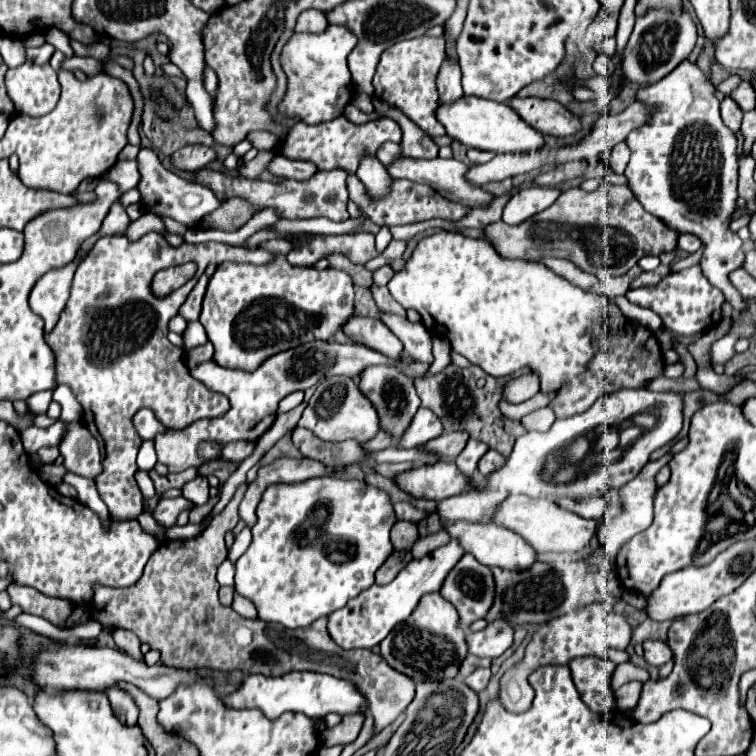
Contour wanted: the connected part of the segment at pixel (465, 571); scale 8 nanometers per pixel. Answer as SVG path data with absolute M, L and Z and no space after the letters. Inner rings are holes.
M466 553L448 573L440 595L458 609L460 623L466 629L472 621L486 619L488 609L496 597L492 569L480 565L476 557Z

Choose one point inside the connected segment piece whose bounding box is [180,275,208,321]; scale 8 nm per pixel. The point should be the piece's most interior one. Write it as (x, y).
(190, 310)

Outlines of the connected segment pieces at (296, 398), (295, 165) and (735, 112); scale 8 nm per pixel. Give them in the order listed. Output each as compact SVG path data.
M296 391L296 393L288 395L288 397L284 397L284 401L280 401L280 409L278 409L278 413L286 413L286 411L298 407L298 405L302 403L302 399L304 399L304 393L302 393L302 391Z
M276 155L272 159L272 163L268 165L268 169L274 175L282 175L282 177L296 179L296 181L306 181L308 177L312 177L318 171L312 161L294 161L284 155Z
M724 97L720 103L720 113L722 113L722 121L736 133L740 129L740 121L744 115L740 105L736 105L730 97Z

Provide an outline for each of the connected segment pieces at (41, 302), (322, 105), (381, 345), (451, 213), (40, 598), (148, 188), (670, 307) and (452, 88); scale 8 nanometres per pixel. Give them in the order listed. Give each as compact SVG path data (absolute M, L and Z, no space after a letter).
M68 263L62 269L52 269L46 275L42 275L32 293L30 293L30 307L36 311L44 321L46 329L44 333L50 333L58 321L60 311L66 305L68 299L68 289L72 283L72 275L76 271L78 263Z
M330 25L322 33L294 33L284 45L280 63L288 75L288 95L280 111L296 115L304 123L324 123L344 113L346 103L352 99L352 79L348 69L348 53L354 49L356 37L340 25Z
M352 317L344 329L342 329L354 343L366 345L368 349L374 349L390 359L404 359L404 345L402 341L380 321L380 319L370 319L370 317Z
M356 175L348 177L348 191L350 191L350 199L370 217L370 221L374 221L376 225L406 225L406 223L414 223L414 221L424 221L424 219L452 219L452 221L460 221L466 213L468 207L448 201L444 197L440 197L434 189L430 189L428 185L418 185L418 183L410 183L404 179L396 179L392 185L392 193L380 201L370 201L364 193L364 185L358 181Z
M10 585L8 595L12 599L14 605L20 605L26 613L32 615L40 615L44 619L48 619L50 623L64 627L66 617L72 613L70 601L68 599L56 599L56 597L48 597L28 585Z
M146 147L140 149L140 153L138 153L138 167L140 167L140 175L142 175L140 183L136 187L140 191L140 203L142 203L142 207L146 211L150 211L154 215L170 217L170 219L174 219L174 221L178 221L178 223L182 223L186 227L196 227L198 221L206 213L222 207L220 199L212 193L212 189L208 189L208 187L204 187L200 183L184 181L182 177L174 175L172 171L168 171L160 163L160 159L156 157L156 153L152 149L146 149Z
M700 265L682 269L678 273L670 273L658 285L628 289L626 299L640 307L652 309L656 315L662 317L664 327L678 335L694 335L698 331L714 327L720 321L720 307L724 303L724 295L714 285L708 285L708 279L702 275Z
M448 57L438 73L436 79L438 85L438 95L440 95L440 105L450 105L456 103L464 93L462 93L462 85L460 85L460 67L456 63L452 63Z

